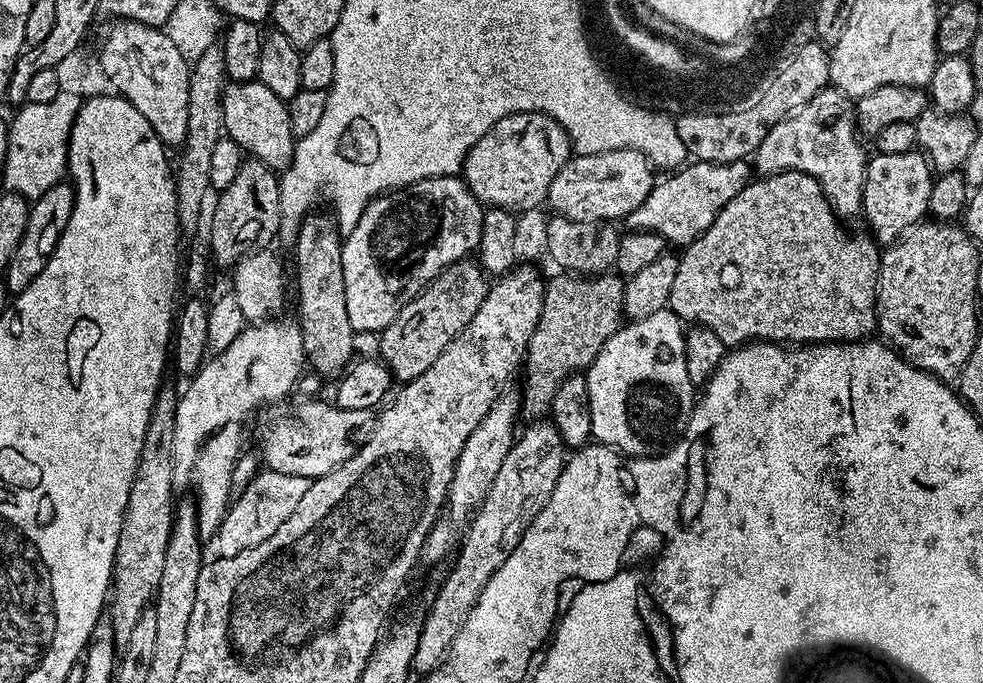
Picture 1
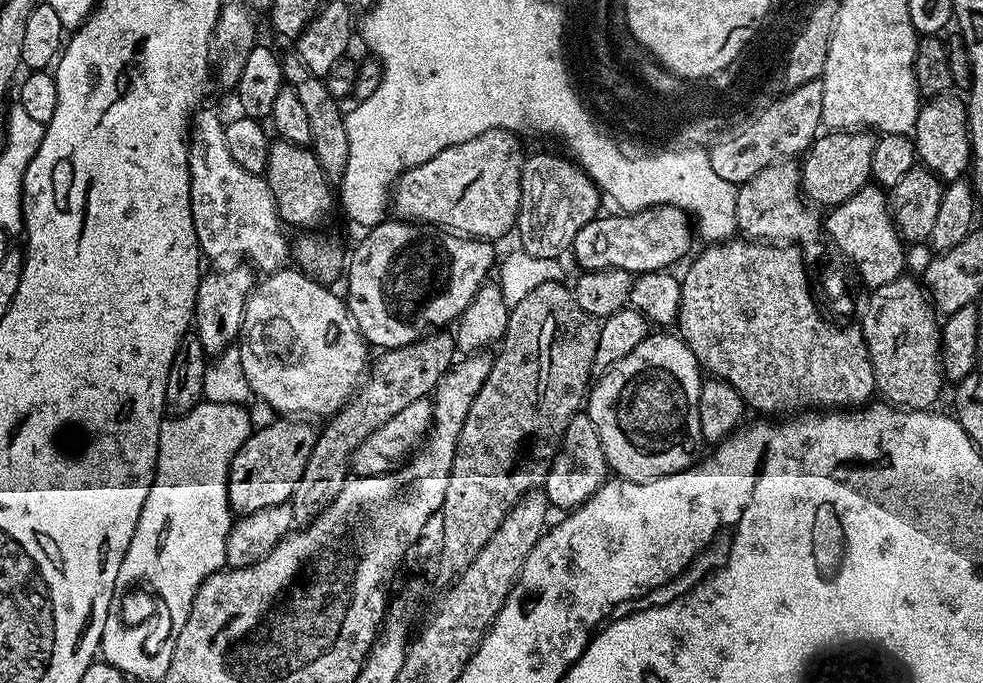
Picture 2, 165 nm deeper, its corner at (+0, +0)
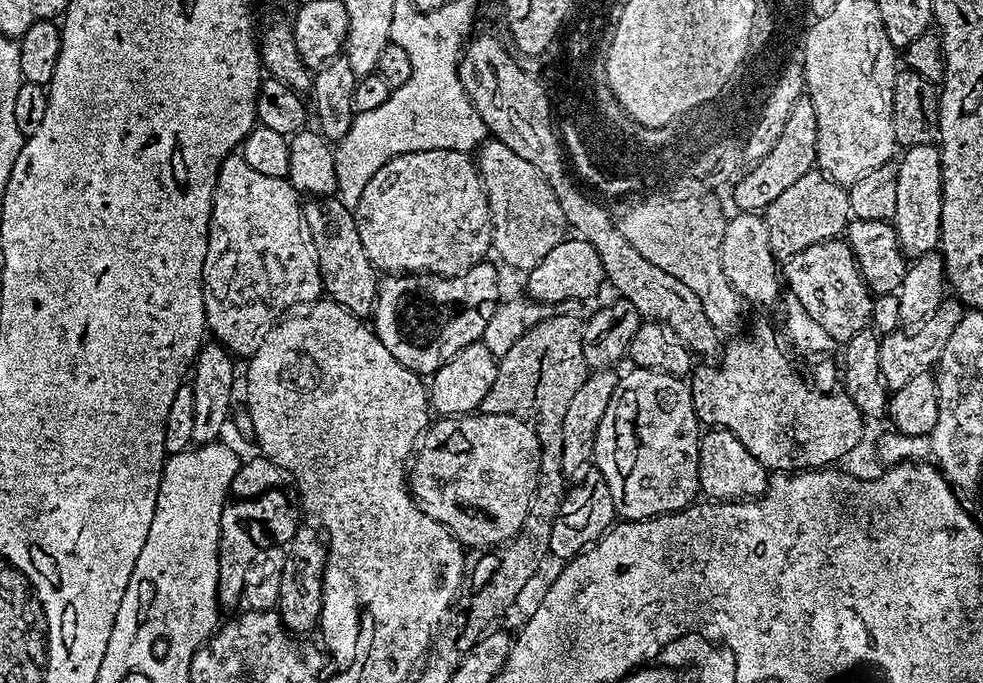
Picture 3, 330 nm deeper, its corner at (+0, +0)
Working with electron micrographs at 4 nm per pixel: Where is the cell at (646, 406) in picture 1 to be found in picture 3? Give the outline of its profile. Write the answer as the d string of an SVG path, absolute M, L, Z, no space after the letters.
M633 367L631 371L617 379L610 406L606 406L606 414L602 414L594 463L602 478L606 478L606 486L610 486L617 513L625 521L651 520L654 516L682 512L697 499L702 425L696 419L691 387L681 377L658 368Z

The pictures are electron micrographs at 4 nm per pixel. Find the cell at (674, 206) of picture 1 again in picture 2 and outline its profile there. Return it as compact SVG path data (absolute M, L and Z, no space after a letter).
M654 207L642 212L615 215L598 216L575 235L570 252L581 271L622 269L633 276L643 272L662 272L671 269L671 264L678 263L692 248L694 228L685 209Z

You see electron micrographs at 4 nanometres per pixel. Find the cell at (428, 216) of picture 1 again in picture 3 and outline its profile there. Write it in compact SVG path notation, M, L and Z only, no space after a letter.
M488 263L476 264L459 276L438 276L431 272L385 275L376 289L376 307L371 315L376 320L374 331L382 346L410 371L431 374L455 352L479 341L494 305L502 296L496 268Z

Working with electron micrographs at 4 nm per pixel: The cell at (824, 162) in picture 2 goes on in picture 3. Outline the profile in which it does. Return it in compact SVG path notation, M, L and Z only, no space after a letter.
M819 170L802 174L762 213L764 224L768 227L768 237L773 254L778 258L787 258L814 246L822 240L833 240L847 229L852 216L852 207L845 185L825 176Z

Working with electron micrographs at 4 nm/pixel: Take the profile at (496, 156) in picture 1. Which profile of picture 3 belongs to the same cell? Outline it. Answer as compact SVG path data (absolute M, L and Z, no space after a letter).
M453 148L407 152L387 160L374 178L366 182L366 190L362 190L352 209L352 217L358 226L358 238L362 238L366 249L366 258L384 274L431 272L438 276L459 276L481 263L492 248L492 215L477 161L469 153Z

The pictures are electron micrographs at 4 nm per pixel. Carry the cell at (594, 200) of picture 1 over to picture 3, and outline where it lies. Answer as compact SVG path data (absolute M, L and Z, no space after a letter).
M495 138L485 139L478 149L480 181L488 195L492 215L492 248L512 268L532 269L566 236L562 206L550 186L510 146Z

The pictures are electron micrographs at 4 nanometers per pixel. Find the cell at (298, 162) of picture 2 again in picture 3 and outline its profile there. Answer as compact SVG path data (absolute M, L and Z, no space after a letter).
M308 198L302 204L306 226L310 226L310 234L314 238L314 246L320 263L322 288L327 299L336 301L356 316L368 318L376 307L376 289L378 272L373 268L370 258L366 258L366 249L362 246L362 238L358 238L358 226L352 217L352 209L345 206L338 198Z

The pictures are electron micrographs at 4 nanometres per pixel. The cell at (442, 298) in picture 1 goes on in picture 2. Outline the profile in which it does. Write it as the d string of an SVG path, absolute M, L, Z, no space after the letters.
M429 334L405 348L381 351L377 355L380 357L377 360L375 357L371 365L370 375L359 385L347 407L325 423L328 425L325 426L324 432L322 428L317 435L310 462L306 462L306 470L302 470L298 486L294 486L290 503L297 525L311 524L338 498L338 494L350 479L352 453L359 449L360 443L371 432L378 430L378 426L382 426L394 414L406 410L410 402L418 402L435 393L440 379L453 367L452 356L457 355L455 339L451 335L440 335L444 334Z

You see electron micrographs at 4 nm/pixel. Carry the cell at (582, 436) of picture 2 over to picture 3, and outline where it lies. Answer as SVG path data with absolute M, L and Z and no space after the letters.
M589 462L577 468L571 480L572 485L569 486L568 493L565 494L564 500L559 501L560 509L553 520L548 546L549 553L557 555L565 562L583 552L589 544L595 544L609 528L613 527L618 516L614 498L610 494L610 486L606 486L606 478L602 478L595 463Z

